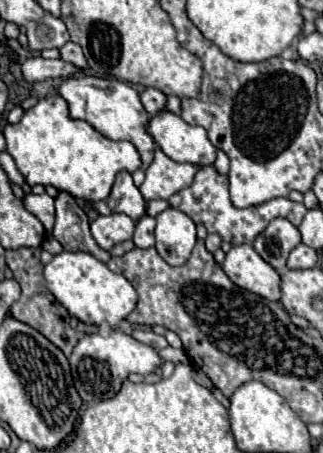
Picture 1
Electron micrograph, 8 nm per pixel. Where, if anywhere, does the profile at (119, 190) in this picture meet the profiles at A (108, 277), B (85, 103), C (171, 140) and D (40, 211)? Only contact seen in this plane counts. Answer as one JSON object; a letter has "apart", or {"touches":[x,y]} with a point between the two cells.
{"A":"apart","B":{"touches":[133,181]},"C":"apart","D":"apart"}

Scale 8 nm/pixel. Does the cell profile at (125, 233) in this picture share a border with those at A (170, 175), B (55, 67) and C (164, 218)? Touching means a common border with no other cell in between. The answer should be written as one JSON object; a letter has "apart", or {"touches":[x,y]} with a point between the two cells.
{"A":"apart","B":"apart","C":"apart"}

